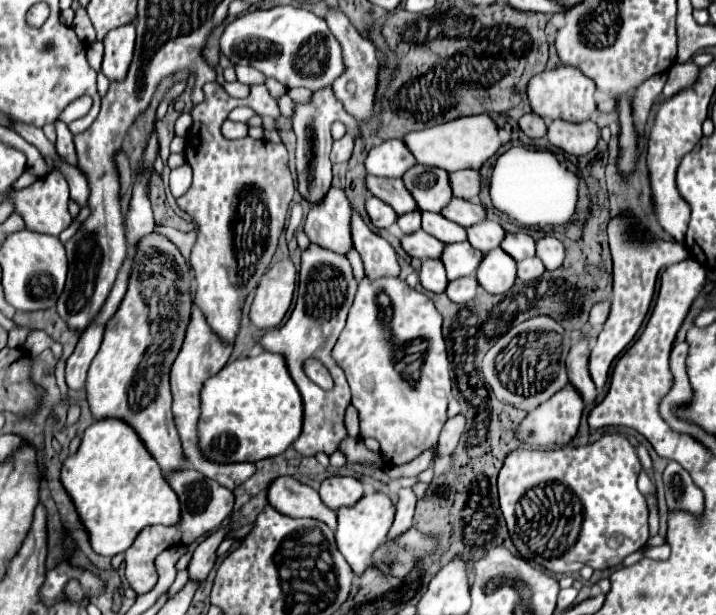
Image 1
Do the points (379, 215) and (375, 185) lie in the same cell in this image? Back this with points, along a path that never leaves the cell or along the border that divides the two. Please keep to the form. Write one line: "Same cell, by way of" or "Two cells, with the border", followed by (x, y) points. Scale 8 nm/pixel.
Two cells, with the border (371, 196), (377, 197), (378, 199), (384, 201), (384, 203), (387, 203), (399, 216)

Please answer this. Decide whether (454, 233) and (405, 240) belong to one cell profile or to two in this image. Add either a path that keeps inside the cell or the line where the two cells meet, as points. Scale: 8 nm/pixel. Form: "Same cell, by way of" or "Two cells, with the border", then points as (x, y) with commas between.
Two cells, with the border (421, 228), (426, 233), (428, 233), (428, 235), (436, 237), (436, 239), (439, 239), (445, 245)

